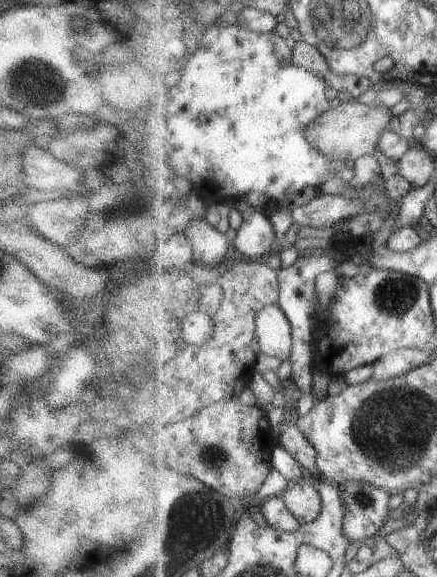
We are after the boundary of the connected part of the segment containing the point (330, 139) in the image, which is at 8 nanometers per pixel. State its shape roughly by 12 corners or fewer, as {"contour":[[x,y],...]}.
{"contour":[[355,99],[325,112],[309,141],[354,164],[377,154],[396,115]]}

